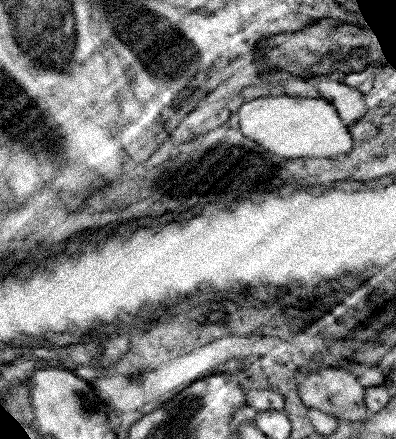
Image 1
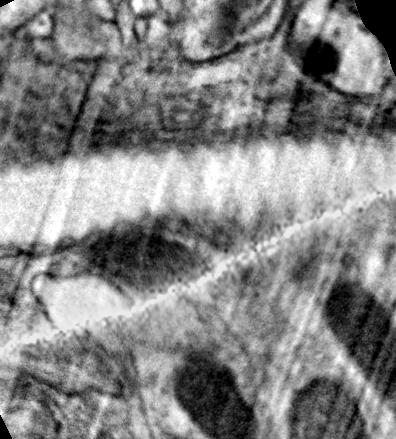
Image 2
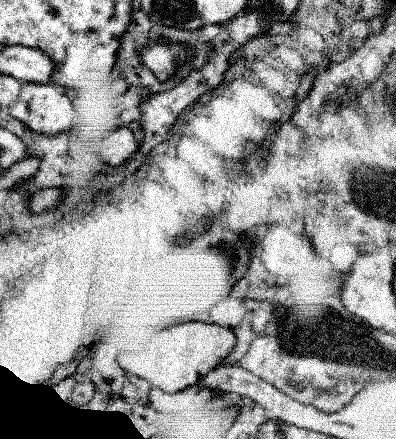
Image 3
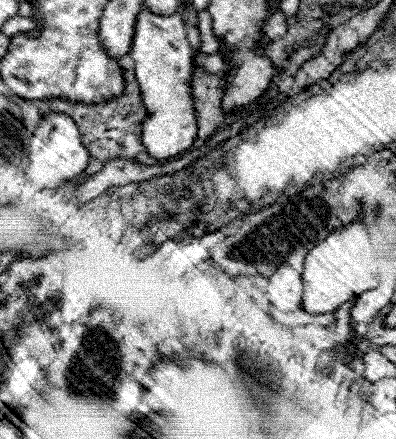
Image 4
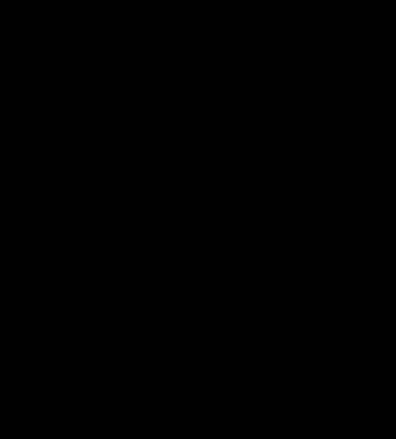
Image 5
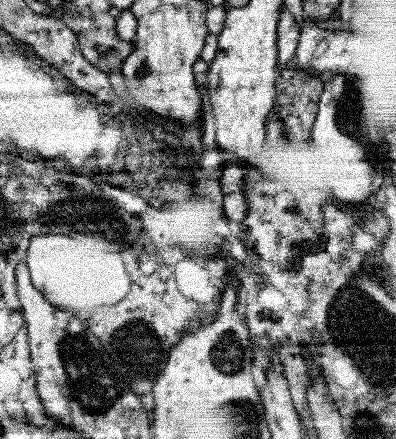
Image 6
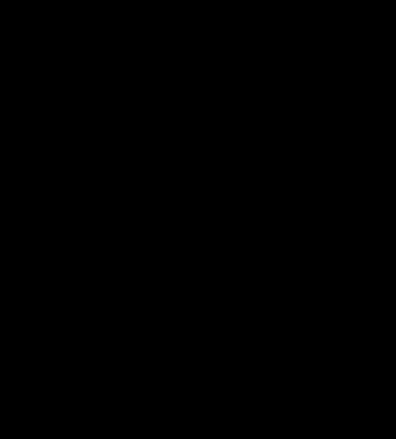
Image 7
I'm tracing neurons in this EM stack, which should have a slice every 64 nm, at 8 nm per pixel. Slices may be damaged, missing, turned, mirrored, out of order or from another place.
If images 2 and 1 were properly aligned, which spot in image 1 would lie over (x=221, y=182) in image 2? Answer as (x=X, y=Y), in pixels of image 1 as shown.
(x=166, y=260)

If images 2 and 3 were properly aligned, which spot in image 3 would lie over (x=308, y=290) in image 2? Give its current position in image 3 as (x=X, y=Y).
(x=328, y=198)

